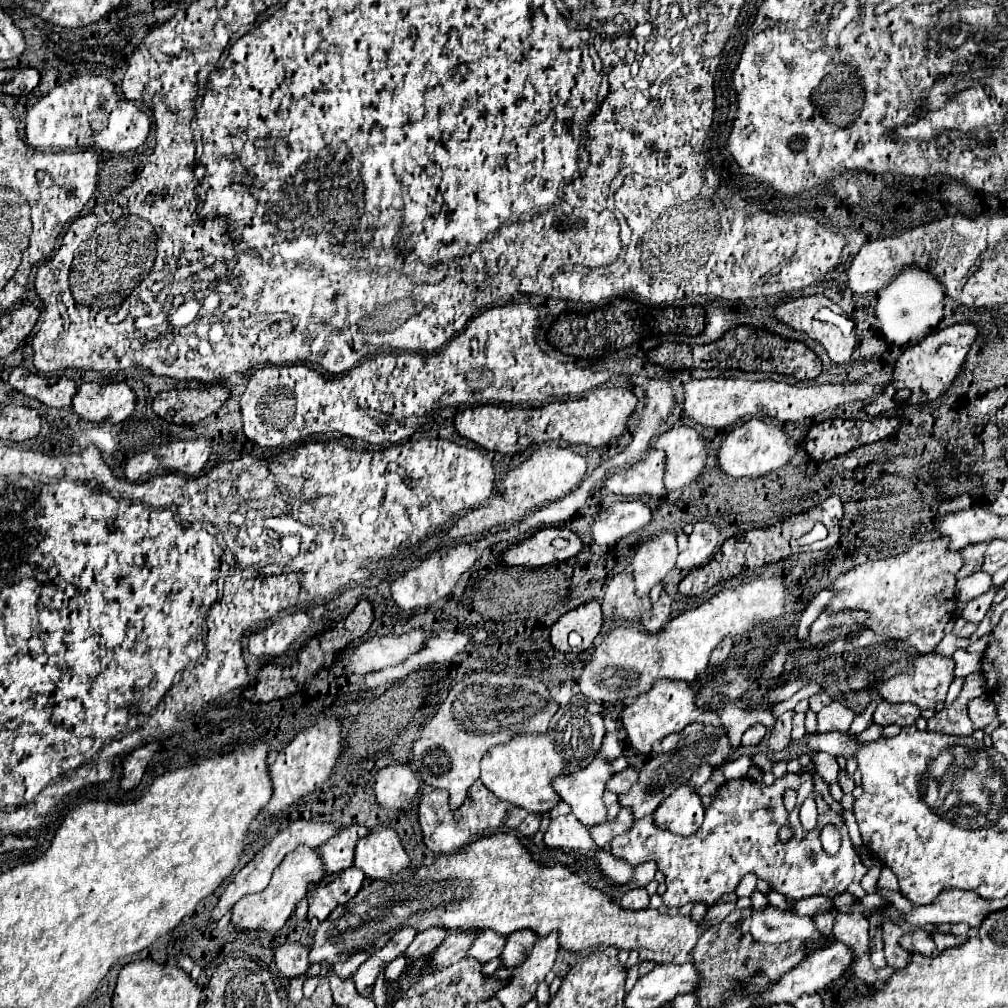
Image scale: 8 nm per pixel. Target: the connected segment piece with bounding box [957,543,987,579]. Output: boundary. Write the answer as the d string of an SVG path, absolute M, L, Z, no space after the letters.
M987 543L969 545L969 547L961 549L961 555L963 555L965 563L959 569L959 573L957 573L957 579L959 577L967 577L967 575L971 575L971 573L975 573L975 571L981 569L981 563L984 562L985 549L987 549Z

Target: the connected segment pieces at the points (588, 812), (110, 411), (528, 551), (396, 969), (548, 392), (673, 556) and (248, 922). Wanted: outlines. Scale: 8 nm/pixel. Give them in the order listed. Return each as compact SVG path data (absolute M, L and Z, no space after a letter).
M595 757L585 769L553 779L553 789L559 799L571 805L573 815L587 827L603 823L607 817L601 795L605 791L605 783L611 777L609 763L601 757Z
M83 383L73 395L73 411L87 421L121 423L135 409L135 393L127 383Z
M547 527L529 539L507 547L501 553L501 563L507 567L543 567L575 557L581 547L581 539L571 529Z
M400 955L397 959L393 960L389 963L385 969L385 979L387 981L393 981L399 977L399 975L403 972L405 966L407 964L407 959L405 959L405 955Z
M525 303L493 307L473 317L471 323L457 333L447 345L449 347L473 347L473 363L489 375L489 383L477 391L481 405L485 403L507 403L507 405L546 405L561 397L582 397L609 382L609 373L592 372L578 368L575 363L556 361L535 345L537 311Z
M663 533L649 541L645 541L635 559L631 563L637 595L645 595L651 591L655 583L659 583L677 561L677 533Z
M297 847L295 851L291 851L281 865L273 871L271 883L267 885L265 891L249 895L245 899L241 899L237 905L233 905L231 909L231 925L235 927L237 933L245 933L245 931L279 931L285 921L291 917L293 909L297 907L297 903L305 897L307 887L315 881L321 881L325 877L325 869L323 869L323 861L319 857L319 853L311 847Z

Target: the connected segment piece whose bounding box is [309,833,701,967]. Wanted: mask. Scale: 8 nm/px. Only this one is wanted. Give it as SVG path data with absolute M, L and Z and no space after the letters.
M495 833L487 837L479 837L465 851L457 851L453 855L441 855L433 861L431 867L409 867L389 881L369 881L361 887L361 891L347 903L335 907L335 911L317 925L313 935L313 945L309 951L311 963L321 963L329 967L337 961L345 961L357 951L381 949L389 939L403 927L413 927L415 931L425 931L429 927L457 929L457 931L485 931L491 929L499 935L509 935L519 929L531 929L535 935L545 937L551 931L559 933L559 945L567 951L583 951L597 949L601 945L611 945L617 949L641 951L643 961L653 963L691 963L691 949L697 943L697 933L701 929L699 923L691 921L691 917L681 915L665 915L657 909L641 909L627 911L613 903L603 891L585 883L577 873L567 867L539 865L533 855L523 847L523 843L513 833Z

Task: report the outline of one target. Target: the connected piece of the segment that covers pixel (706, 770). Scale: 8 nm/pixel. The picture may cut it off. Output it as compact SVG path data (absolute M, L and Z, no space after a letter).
M701 765L701 767L691 775L691 783L697 785L697 787L701 787L701 785L705 785L705 783L709 781L711 773L713 773L713 767L709 767L709 765Z

